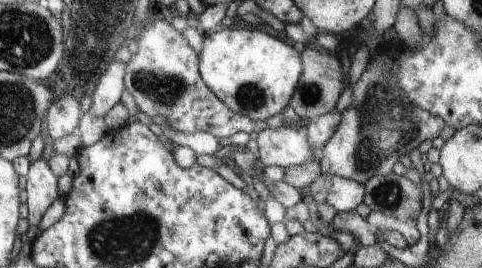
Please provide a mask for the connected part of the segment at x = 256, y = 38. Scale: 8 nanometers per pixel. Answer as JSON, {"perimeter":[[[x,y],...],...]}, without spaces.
{"perimeter":[[[221,26],[204,37],[200,75],[233,112],[260,121],[279,115],[290,105],[303,75],[302,54],[296,47],[256,26],[252,30]]]}

